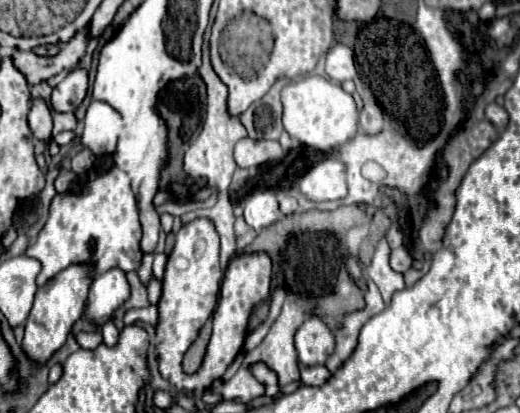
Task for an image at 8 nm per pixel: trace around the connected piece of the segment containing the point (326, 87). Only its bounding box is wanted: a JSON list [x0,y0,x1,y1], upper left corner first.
[281,75,357,153]

